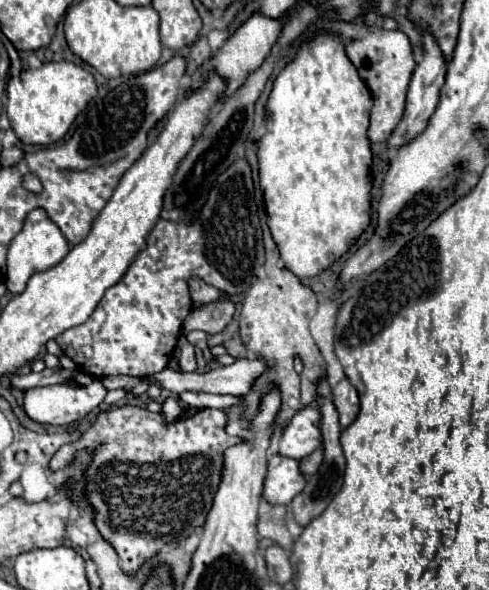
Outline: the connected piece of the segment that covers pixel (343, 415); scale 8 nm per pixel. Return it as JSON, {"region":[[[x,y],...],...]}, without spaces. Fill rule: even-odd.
{"region":[[[345,378],[333,388],[333,402],[339,412],[339,422],[343,428],[347,428],[359,414],[359,396],[355,386]]]}

